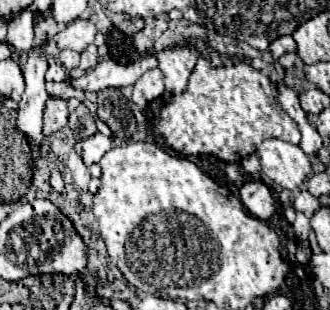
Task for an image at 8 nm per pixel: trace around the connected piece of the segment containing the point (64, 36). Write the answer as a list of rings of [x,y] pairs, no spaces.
[[[74,20],[68,26],[64,26],[60,32],[52,36],[52,42],[60,50],[74,50],[74,52],[84,52],[86,46],[94,42],[96,36],[96,26],[90,20]]]

